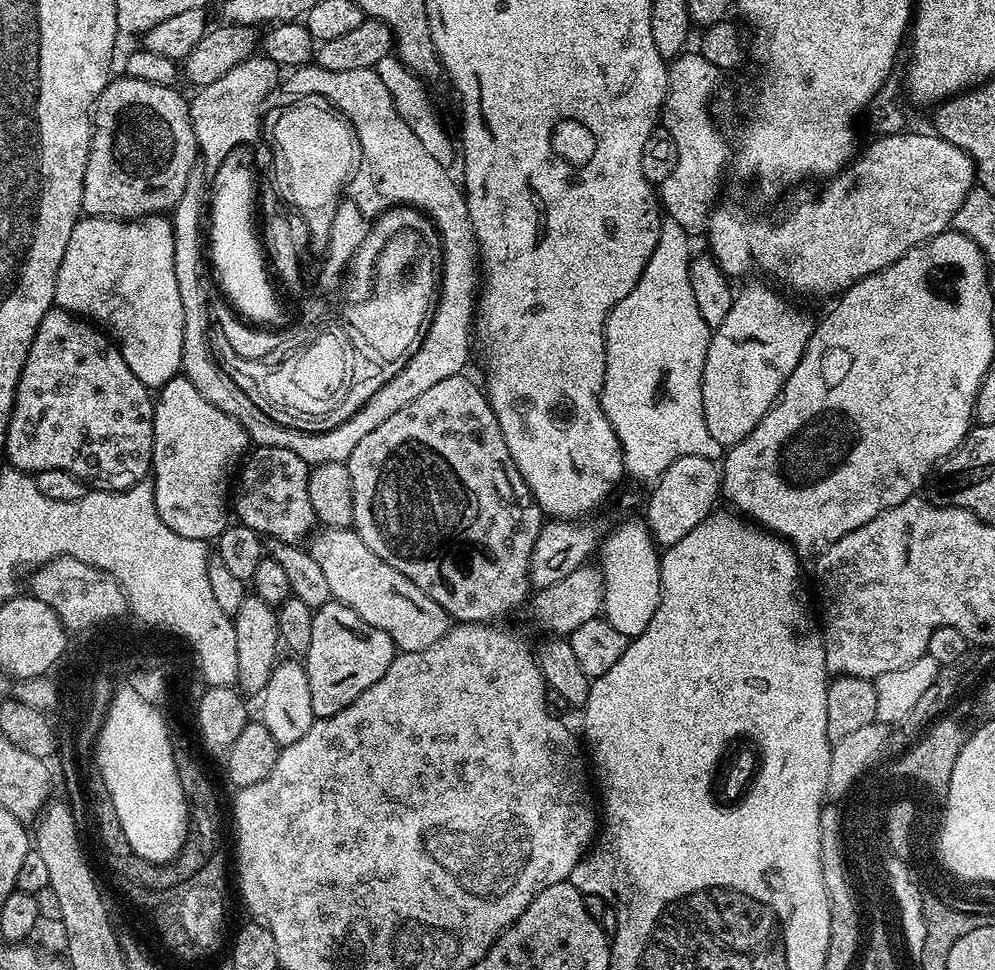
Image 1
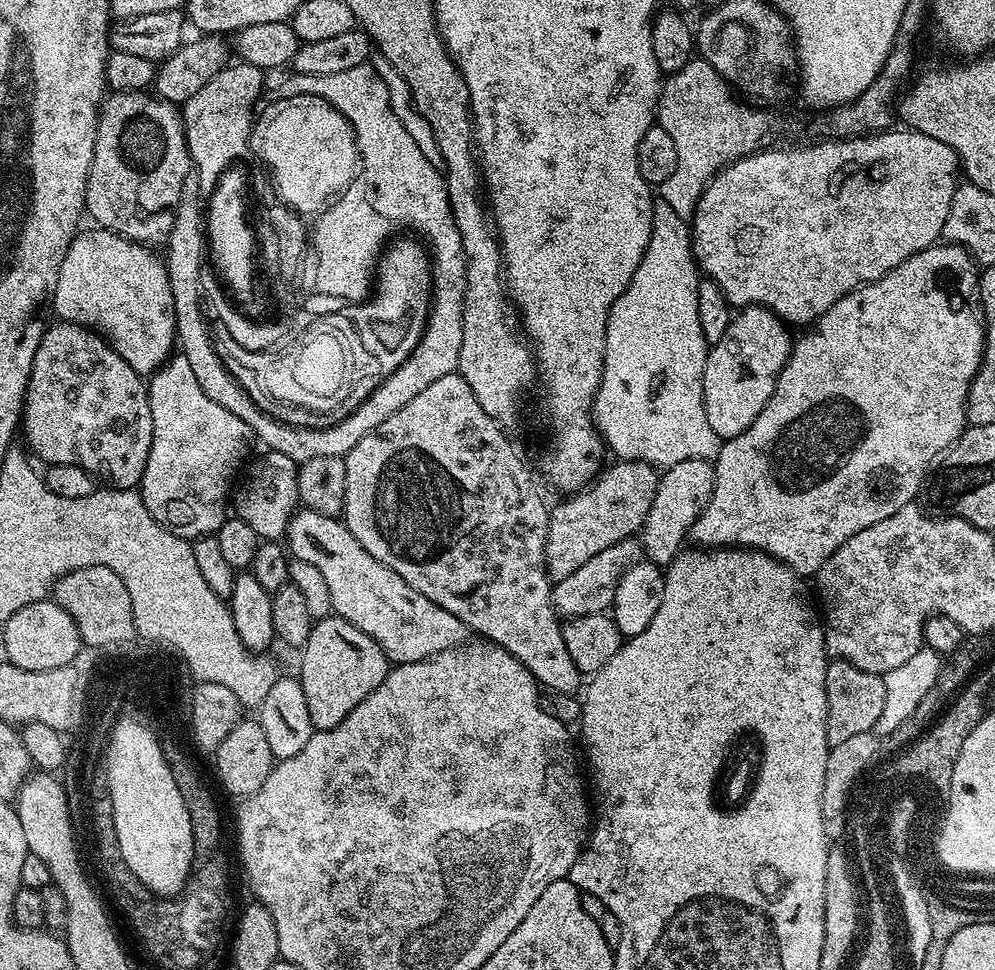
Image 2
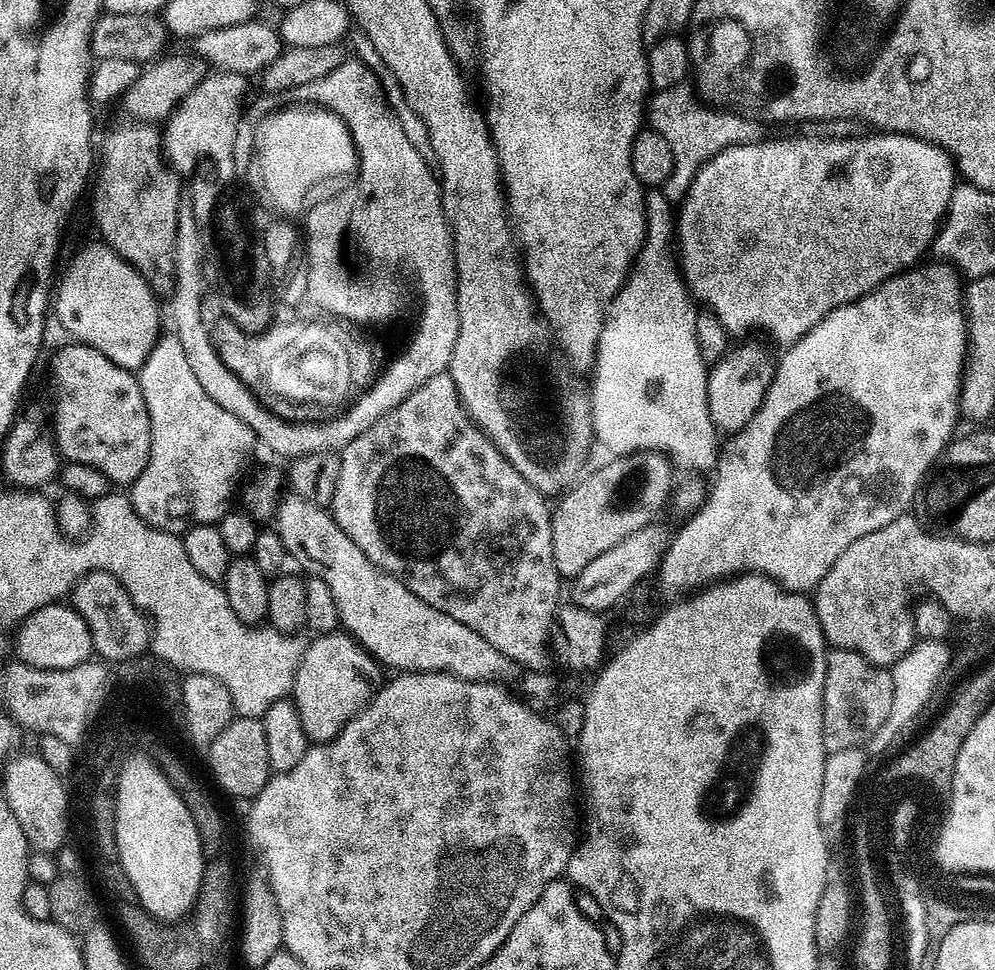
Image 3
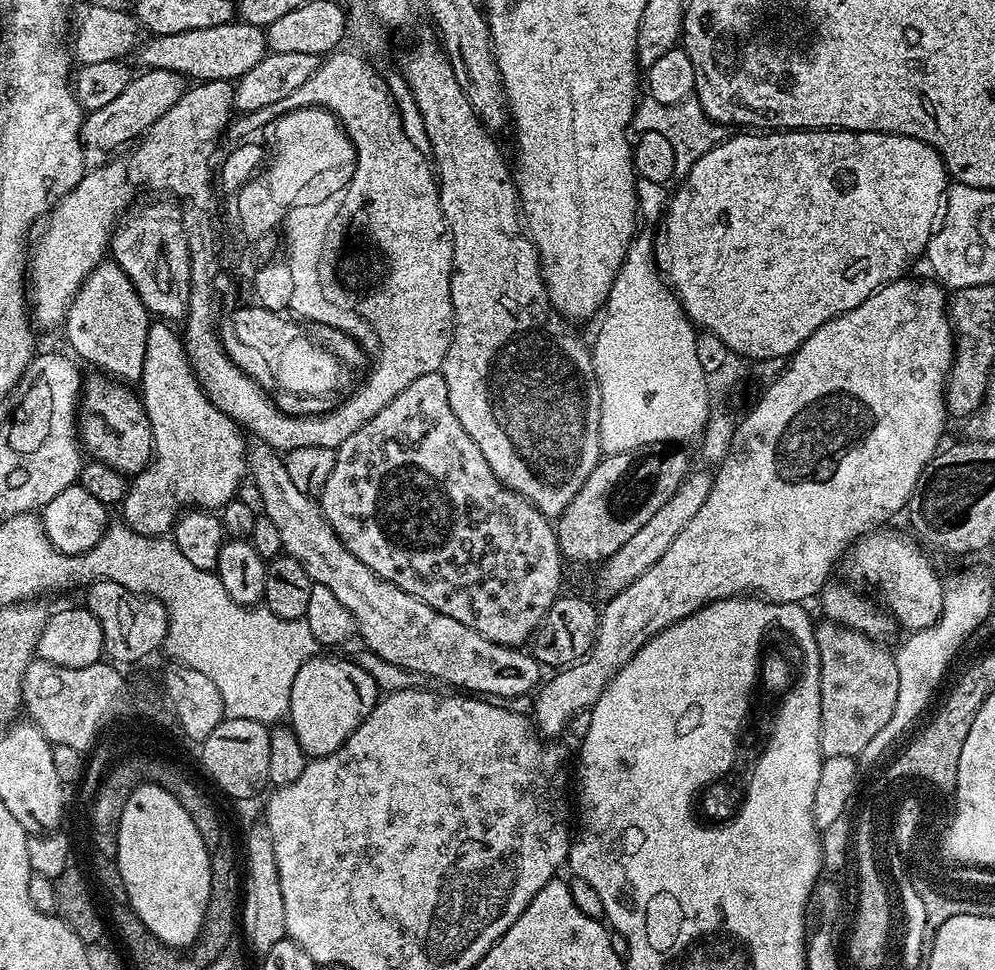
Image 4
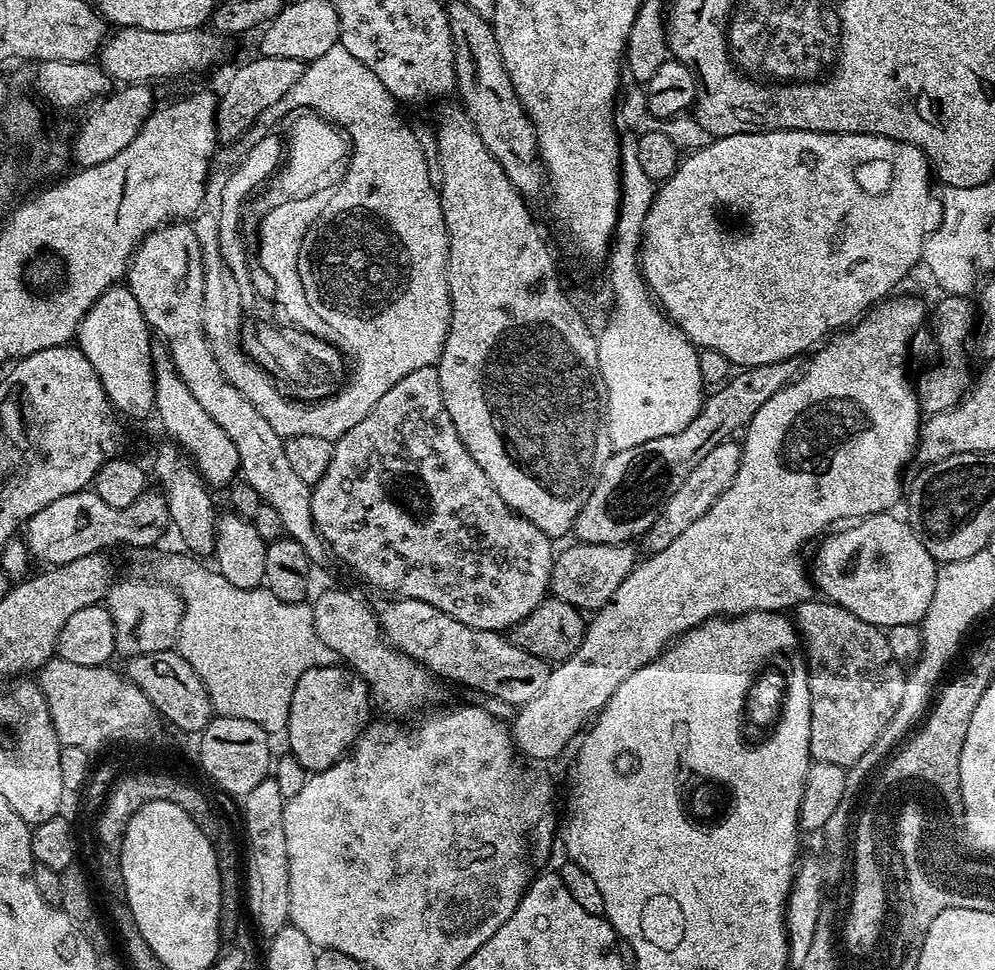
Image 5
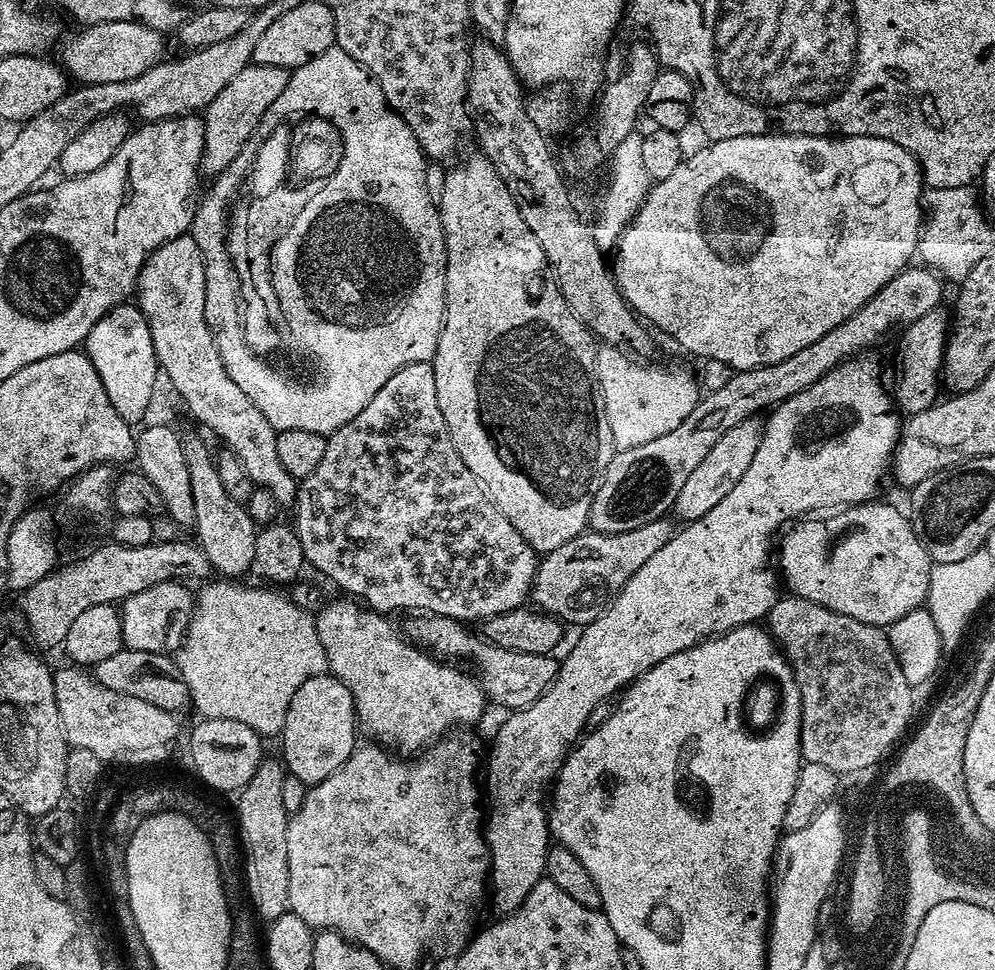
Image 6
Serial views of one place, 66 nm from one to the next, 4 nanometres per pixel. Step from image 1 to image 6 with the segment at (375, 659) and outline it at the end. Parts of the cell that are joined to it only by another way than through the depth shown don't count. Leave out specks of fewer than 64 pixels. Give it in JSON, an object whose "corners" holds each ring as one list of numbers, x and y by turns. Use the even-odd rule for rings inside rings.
{"corners":[[331,674,306,678,306,682,302,682,298,690,294,690,294,698,290,698,290,706,286,710,284,728,278,733,280,748,284,751,282,763,287,775,298,778,305,786,330,778,330,774,344,765,346,758,350,758,350,754,358,746,356,732,358,733,358,721,352,691,337,676]]}

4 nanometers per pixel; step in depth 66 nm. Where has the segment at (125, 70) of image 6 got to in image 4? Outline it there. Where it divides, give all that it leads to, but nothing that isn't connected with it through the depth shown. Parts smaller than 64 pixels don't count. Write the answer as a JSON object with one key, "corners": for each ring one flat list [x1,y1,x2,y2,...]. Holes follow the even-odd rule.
{"corners":[[233,22,222,26,206,26,206,30,186,30,182,34,166,34,145,39,138,49,138,57,145,69,174,70,186,78,227,80,235,82,246,70,258,66,270,49,265,29]]}

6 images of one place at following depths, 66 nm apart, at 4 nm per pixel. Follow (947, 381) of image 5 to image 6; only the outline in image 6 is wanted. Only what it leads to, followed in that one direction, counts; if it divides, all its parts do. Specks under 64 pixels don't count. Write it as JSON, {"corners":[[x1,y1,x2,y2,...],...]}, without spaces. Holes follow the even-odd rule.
{"corners":[[941,306,929,310,927,314,922,314,922,318,903,329,904,337,900,340,900,377,896,380,894,400,901,409,905,408,905,413,926,410,931,404,937,403,941,395,944,347,948,344,950,331,950,312,946,308]]}

